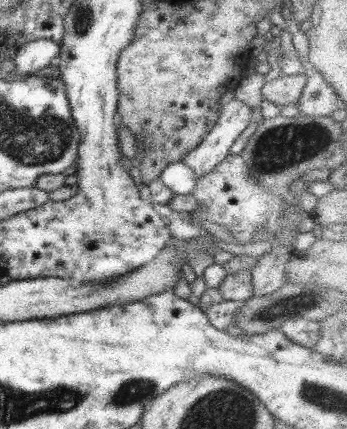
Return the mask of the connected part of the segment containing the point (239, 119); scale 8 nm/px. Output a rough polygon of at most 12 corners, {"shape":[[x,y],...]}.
{"shape":[[232,99],[209,134],[180,162],[197,179],[212,171],[250,123]]}

